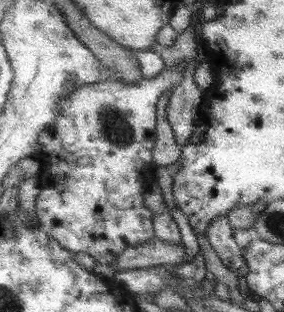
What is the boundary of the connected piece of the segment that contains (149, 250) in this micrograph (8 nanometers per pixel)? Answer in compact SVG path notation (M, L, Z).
M155 237L143 245L127 248L110 267L116 272L136 272L149 267L181 264L184 260L186 246Z

